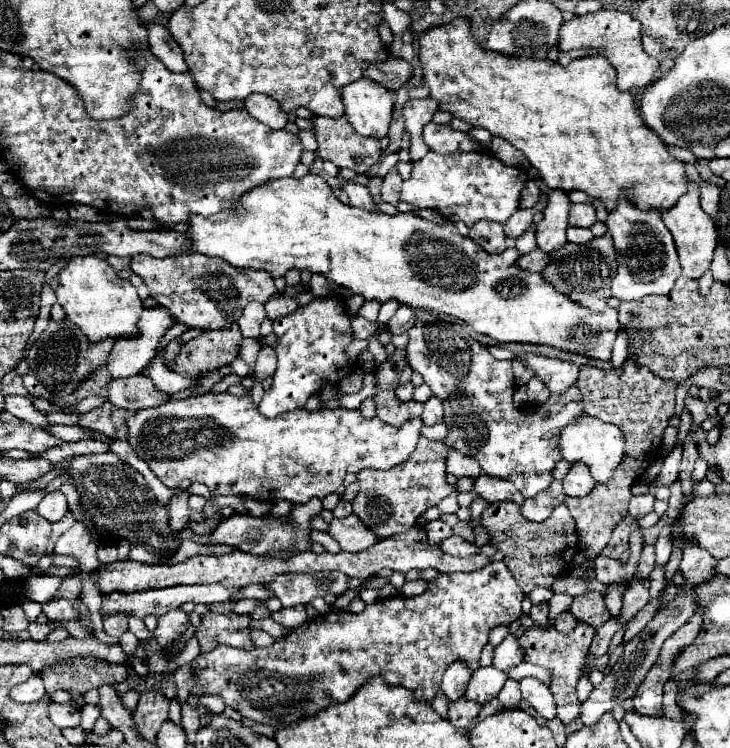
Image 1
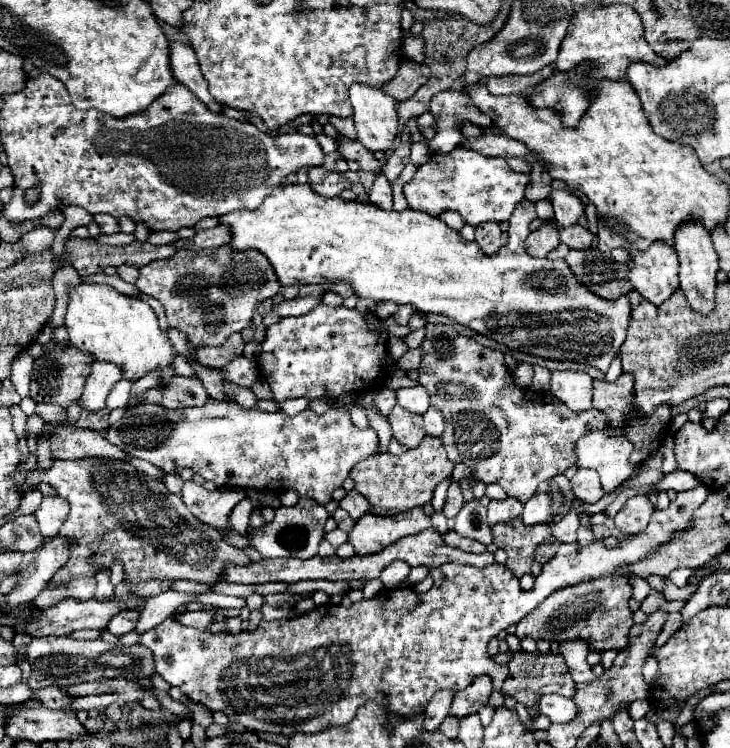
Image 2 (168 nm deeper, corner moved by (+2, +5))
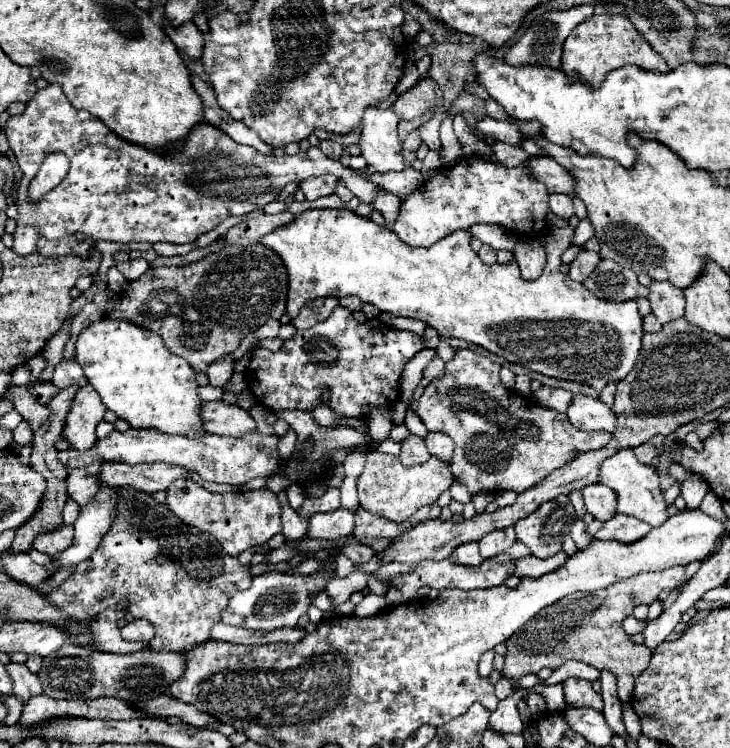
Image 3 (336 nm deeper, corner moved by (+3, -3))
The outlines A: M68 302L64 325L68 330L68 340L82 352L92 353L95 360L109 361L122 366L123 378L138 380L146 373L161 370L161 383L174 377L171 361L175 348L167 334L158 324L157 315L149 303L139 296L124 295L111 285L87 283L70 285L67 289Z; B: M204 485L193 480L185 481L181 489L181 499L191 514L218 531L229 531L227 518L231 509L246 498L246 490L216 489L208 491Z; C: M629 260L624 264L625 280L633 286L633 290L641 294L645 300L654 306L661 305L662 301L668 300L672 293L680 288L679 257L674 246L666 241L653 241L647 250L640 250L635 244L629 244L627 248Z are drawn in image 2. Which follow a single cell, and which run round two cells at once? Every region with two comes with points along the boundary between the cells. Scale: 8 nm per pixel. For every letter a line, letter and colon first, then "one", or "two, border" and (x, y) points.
A: one
B: one
C: one

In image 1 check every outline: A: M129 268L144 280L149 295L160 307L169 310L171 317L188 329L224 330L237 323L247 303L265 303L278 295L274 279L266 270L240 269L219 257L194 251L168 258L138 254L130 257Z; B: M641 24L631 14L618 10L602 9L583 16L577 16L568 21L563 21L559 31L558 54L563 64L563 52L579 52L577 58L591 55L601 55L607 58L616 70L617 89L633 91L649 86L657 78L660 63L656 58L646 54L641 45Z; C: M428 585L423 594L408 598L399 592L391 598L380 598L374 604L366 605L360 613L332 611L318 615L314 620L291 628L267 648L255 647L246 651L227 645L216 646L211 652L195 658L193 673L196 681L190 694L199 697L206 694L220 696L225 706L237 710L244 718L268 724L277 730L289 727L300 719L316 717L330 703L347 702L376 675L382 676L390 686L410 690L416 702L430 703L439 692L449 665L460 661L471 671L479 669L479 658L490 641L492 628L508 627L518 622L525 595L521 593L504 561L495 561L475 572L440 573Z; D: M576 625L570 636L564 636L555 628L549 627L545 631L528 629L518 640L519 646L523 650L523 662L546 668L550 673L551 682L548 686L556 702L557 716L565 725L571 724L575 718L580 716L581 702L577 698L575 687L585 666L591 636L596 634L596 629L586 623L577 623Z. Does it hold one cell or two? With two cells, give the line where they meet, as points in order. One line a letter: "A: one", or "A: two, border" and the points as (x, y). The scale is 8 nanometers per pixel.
A: one
B: one
C: one
D: one

